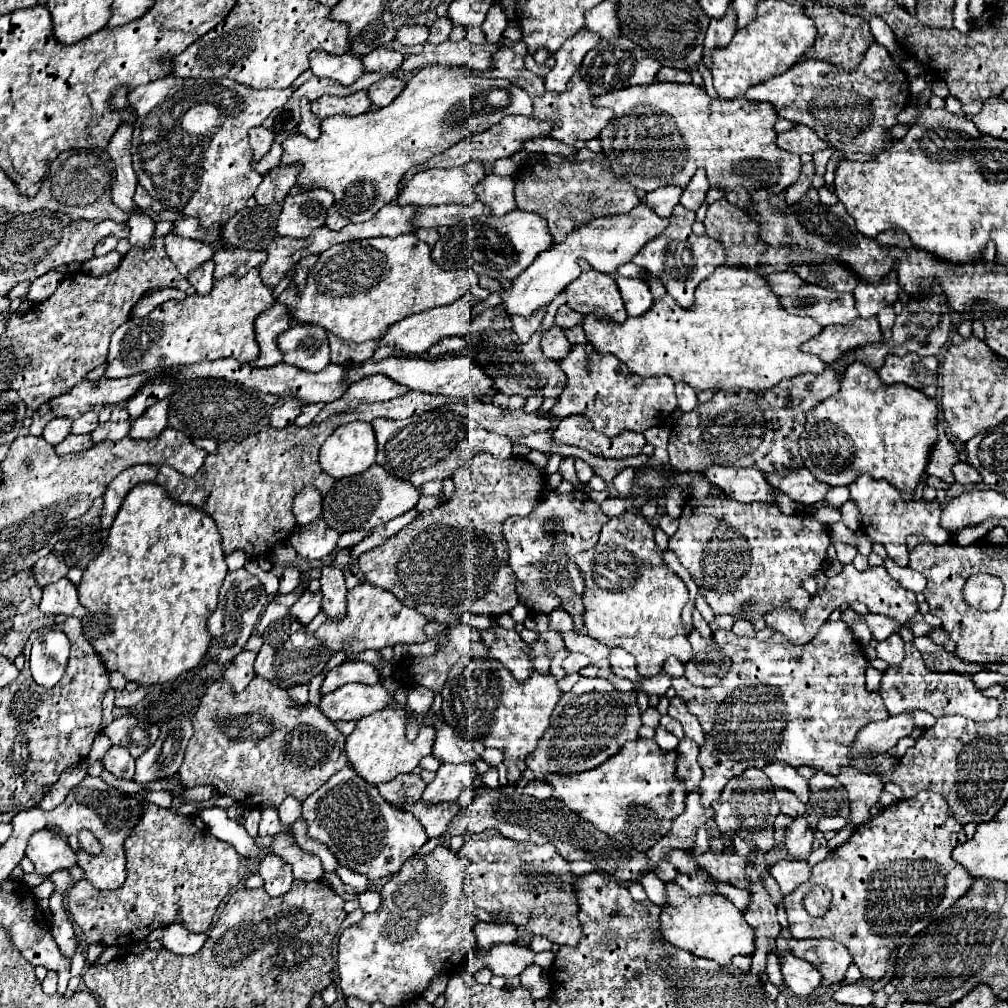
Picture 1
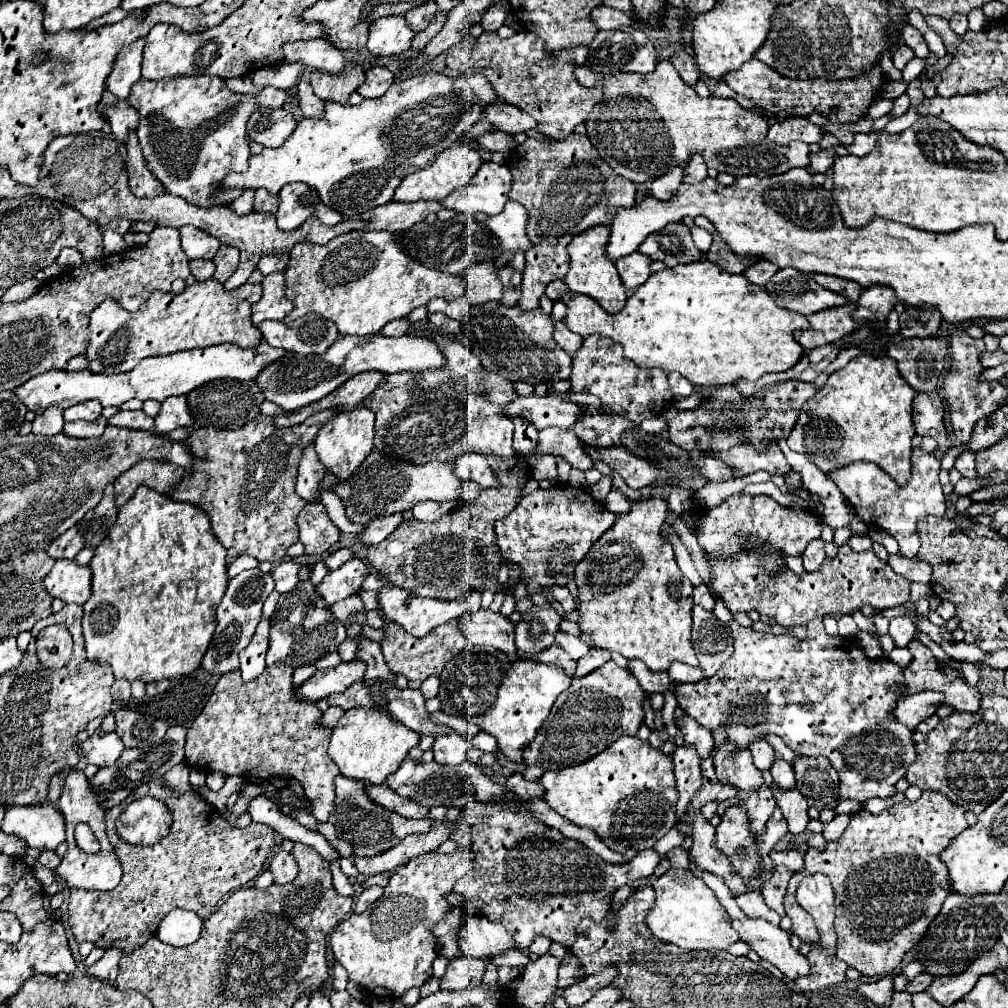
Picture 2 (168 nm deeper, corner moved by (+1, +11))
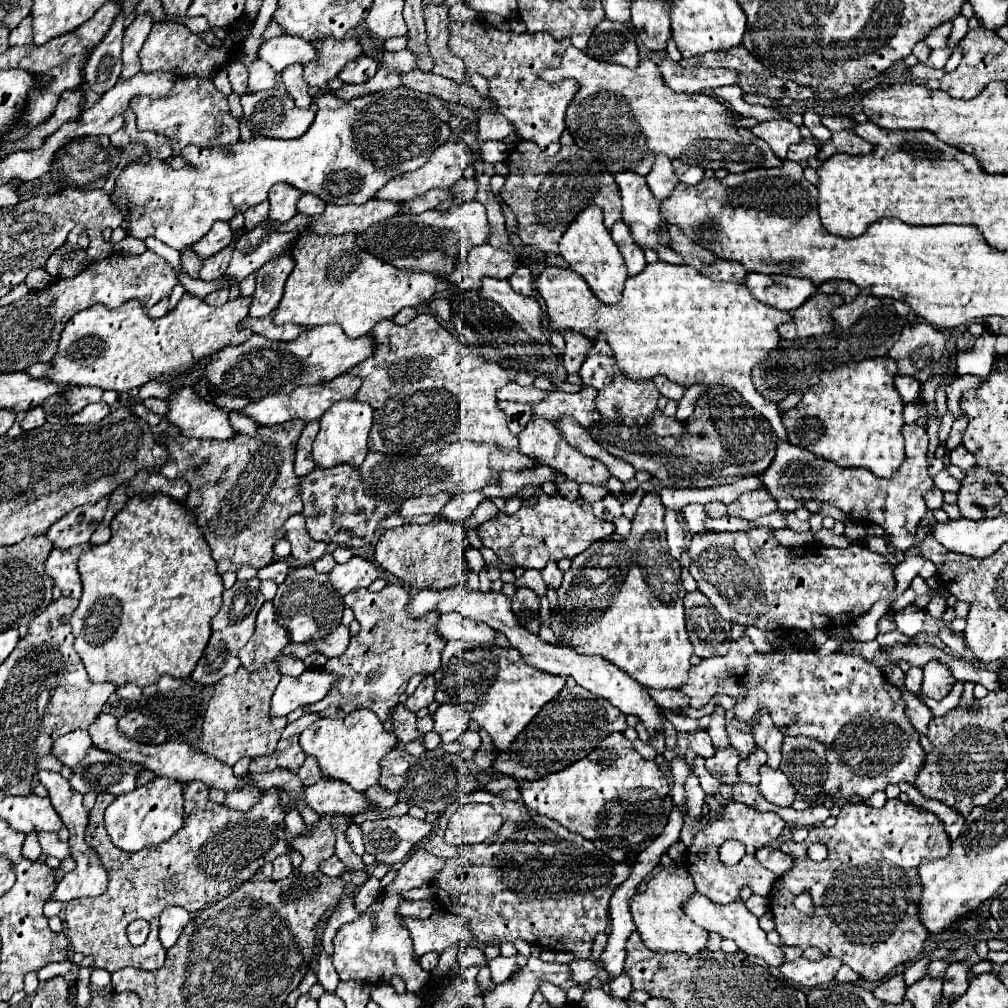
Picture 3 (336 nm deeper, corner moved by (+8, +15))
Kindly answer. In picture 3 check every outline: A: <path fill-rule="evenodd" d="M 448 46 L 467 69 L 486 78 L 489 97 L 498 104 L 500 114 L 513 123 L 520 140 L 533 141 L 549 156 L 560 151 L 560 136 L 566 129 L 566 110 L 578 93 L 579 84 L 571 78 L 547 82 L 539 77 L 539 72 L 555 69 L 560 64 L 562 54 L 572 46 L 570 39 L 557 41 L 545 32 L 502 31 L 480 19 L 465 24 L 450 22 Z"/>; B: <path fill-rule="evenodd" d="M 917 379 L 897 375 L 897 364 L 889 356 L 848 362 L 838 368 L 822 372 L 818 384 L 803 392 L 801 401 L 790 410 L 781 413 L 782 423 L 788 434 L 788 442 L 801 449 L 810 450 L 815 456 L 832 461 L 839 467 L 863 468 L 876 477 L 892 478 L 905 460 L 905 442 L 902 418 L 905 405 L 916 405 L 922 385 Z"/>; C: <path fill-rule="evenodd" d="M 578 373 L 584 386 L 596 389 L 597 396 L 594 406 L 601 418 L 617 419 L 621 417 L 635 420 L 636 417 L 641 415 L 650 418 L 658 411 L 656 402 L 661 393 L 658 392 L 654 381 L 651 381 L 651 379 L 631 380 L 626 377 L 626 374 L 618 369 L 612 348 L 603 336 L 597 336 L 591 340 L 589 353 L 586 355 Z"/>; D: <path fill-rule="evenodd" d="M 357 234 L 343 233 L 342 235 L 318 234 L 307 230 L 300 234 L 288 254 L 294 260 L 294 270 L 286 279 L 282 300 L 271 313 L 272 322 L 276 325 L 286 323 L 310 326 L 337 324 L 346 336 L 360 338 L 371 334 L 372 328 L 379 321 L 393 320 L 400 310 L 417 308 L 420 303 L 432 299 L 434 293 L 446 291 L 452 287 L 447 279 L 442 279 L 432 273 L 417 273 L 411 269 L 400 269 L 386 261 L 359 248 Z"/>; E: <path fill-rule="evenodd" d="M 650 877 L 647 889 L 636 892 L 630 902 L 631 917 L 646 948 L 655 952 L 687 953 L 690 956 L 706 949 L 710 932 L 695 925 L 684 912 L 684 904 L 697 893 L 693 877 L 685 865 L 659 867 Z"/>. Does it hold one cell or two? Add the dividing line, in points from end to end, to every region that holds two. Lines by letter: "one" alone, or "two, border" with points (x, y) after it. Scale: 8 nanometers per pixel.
A: one
B: two, border (897, 375), (893, 380), (893, 384), (899, 397), (905, 404)
C: one
D: one
E: one

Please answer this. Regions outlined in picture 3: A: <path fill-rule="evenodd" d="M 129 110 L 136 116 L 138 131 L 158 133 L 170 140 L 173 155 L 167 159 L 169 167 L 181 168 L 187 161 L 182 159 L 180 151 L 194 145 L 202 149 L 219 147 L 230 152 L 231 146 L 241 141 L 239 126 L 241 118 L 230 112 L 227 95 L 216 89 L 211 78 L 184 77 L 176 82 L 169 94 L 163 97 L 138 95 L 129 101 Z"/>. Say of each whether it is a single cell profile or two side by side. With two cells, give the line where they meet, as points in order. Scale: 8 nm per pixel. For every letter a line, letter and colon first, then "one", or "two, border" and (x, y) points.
A: one

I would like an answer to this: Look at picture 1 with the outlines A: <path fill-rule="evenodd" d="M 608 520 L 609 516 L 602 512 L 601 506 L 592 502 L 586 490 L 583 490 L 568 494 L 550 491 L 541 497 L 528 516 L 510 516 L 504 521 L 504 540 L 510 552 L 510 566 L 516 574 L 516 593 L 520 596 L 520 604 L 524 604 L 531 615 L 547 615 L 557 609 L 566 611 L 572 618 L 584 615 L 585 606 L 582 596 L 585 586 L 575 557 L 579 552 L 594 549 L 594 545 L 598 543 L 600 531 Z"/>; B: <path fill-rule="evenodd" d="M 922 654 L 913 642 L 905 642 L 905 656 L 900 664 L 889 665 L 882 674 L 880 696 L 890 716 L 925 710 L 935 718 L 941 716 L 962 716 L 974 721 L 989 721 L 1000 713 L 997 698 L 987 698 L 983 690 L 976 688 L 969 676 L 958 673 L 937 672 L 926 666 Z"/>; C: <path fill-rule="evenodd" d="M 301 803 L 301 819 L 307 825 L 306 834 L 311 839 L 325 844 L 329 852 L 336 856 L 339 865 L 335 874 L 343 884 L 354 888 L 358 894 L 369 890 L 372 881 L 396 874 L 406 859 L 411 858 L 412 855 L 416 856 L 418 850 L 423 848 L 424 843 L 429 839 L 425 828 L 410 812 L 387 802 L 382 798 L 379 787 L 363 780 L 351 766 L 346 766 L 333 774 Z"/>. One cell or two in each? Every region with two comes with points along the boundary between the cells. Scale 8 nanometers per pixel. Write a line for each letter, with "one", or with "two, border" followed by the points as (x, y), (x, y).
A: one
B: one
C: two, border (339, 865), (364, 874), (370, 882)

